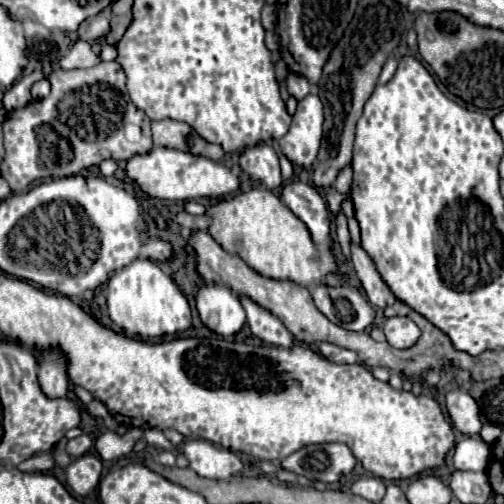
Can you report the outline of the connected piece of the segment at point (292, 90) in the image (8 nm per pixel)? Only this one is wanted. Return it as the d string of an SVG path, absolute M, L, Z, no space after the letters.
M290 74L288 78L286 78L286 88L288 88L288 94L290 96L294 96L296 100L302 100L304 96L308 96L310 94L310 84L308 84L308 80L304 78L304 76L296 76L296 74Z

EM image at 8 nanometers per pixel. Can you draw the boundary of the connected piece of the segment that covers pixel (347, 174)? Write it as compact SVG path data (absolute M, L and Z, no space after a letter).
M348 164L348 166L344 166L344 168L342 168L342 172L338 174L338 178L336 178L336 182L334 182L336 190L338 190L338 192L342 192L342 194L346 194L346 192L351 189L352 178L353 171L350 170L350 164Z

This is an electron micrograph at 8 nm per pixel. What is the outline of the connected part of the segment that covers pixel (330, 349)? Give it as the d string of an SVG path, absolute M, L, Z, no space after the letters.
M322 342L318 348L320 348L320 354L332 362L344 362L344 364L356 364L358 362L358 354L348 350L348 348L340 348L340 346L330 344L330 342Z

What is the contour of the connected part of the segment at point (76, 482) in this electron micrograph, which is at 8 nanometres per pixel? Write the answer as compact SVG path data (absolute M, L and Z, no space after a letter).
M84 454L66 468L66 482L74 496L86 496L100 482L102 462L92 454Z

